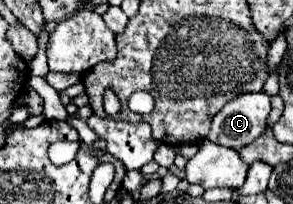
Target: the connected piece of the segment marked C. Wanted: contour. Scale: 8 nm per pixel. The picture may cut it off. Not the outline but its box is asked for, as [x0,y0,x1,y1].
[207,92,271,150]

